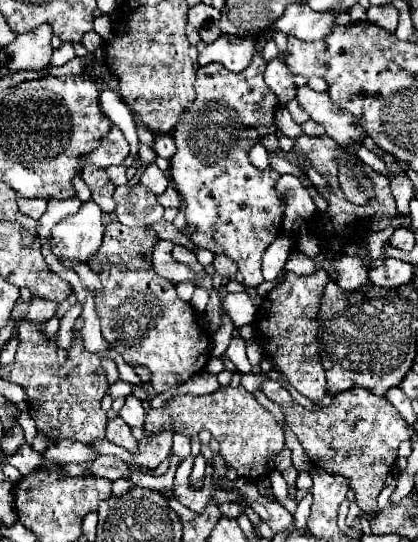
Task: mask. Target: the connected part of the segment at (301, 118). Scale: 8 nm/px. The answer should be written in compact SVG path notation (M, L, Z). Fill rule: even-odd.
M292 99L288 105L286 105L286 109L290 111L290 115L292 115L292 119L298 123L298 125L302 125L302 123L306 123L310 117L304 113L304 109L298 105L298 101L296 99Z

